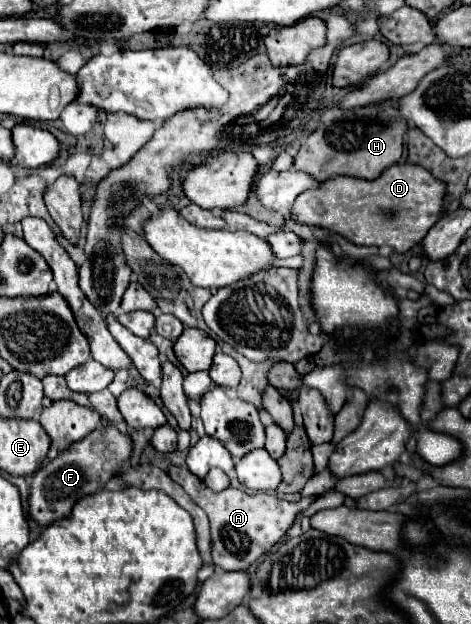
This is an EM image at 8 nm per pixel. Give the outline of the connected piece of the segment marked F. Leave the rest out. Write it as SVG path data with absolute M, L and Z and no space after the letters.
M99 426L81 442L71 444L55 460L47 462L33 474L29 492L29 516L39 526L47 526L63 516L69 516L77 500L103 488L103 484L111 476L115 476L123 462L129 458L131 458L131 438L127 434L121 434L113 426Z

